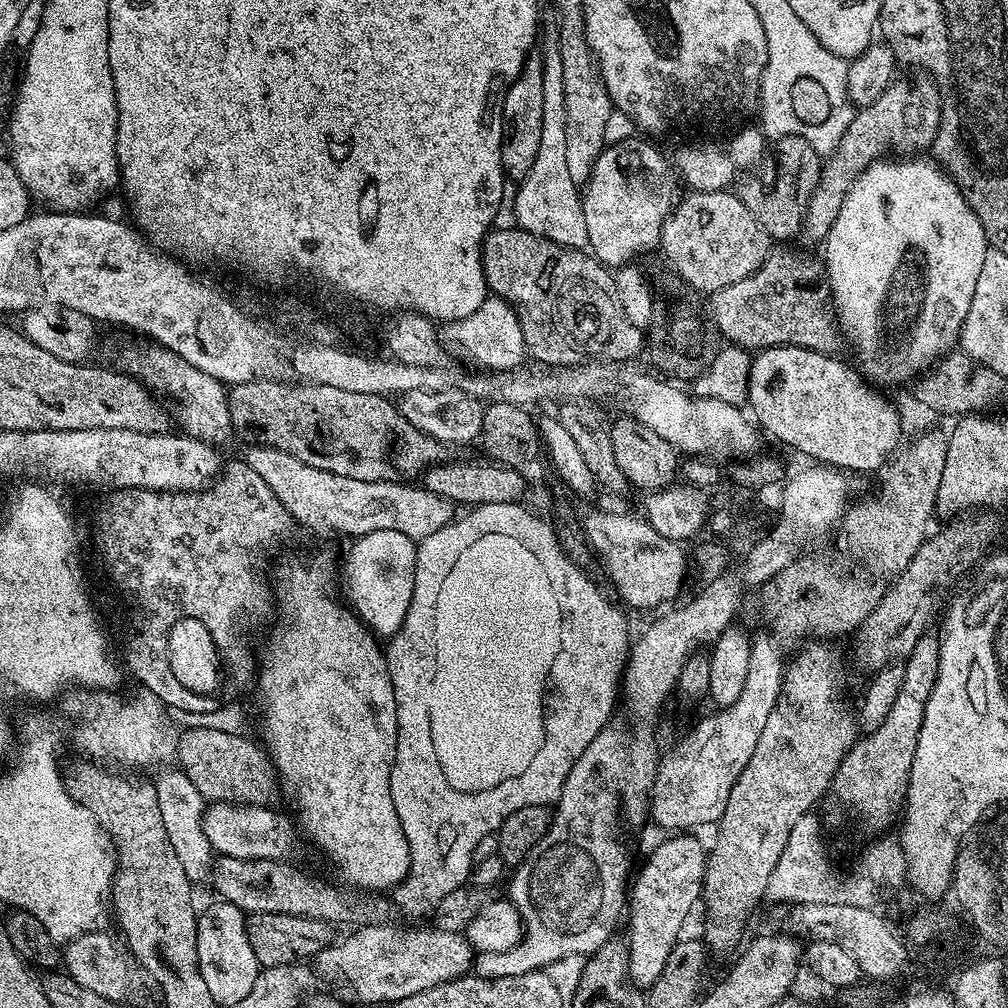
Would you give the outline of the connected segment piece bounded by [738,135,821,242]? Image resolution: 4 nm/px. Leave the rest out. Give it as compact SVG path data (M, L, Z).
M781 136L775 141L776 144L776 181L772 189L767 192L756 180L748 180L741 188L738 188L738 195L744 204L758 218L758 222L766 229L768 235L776 242L788 242L792 235L801 231L802 225L798 223L798 216L804 216L802 206L796 204L798 194L802 190L802 174L806 172L806 166L810 170L810 158L821 158L812 147L799 136Z

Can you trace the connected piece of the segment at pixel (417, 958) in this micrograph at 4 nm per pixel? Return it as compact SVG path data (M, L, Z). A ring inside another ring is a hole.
M391 923L386 924L371 924L365 928L358 928L352 931L349 931L349 936L345 938L344 941L339 944L339 942L333 943L331 946L324 949L323 952L319 953L318 961L320 960L320 972L328 980L333 980L336 984L341 984L344 988L349 988L354 995L358 996L360 999L365 1000L368 1004L380 1004L383 1000L389 1000L389 1002L395 1002L406 998L410 994L415 992L421 992L427 988L433 988L439 984L445 984L451 980L456 980L460 976L465 975L473 967L474 964L474 945L467 935L463 931L455 932L455 927L444 926L448 928L392 928Z

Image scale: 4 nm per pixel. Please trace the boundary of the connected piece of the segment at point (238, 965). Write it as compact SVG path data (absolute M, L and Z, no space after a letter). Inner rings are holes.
M225 899L219 903L199 913L196 922L198 962L212 997L222 1006L235 1006L242 998L246 998L246 994L250 994L261 966L254 954L254 946L250 944L245 910Z

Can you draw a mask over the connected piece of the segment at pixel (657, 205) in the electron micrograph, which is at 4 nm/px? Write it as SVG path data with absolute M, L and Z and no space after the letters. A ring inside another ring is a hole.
M620 140L617 144L609 143L604 147L602 154L598 154L598 162L588 183L582 188L587 247L592 255L606 266L623 266L636 257L647 257L655 253L660 246L662 226L674 207L674 199L668 191L676 182L678 184L678 176L670 167L669 161L664 161L659 150L644 140Z

